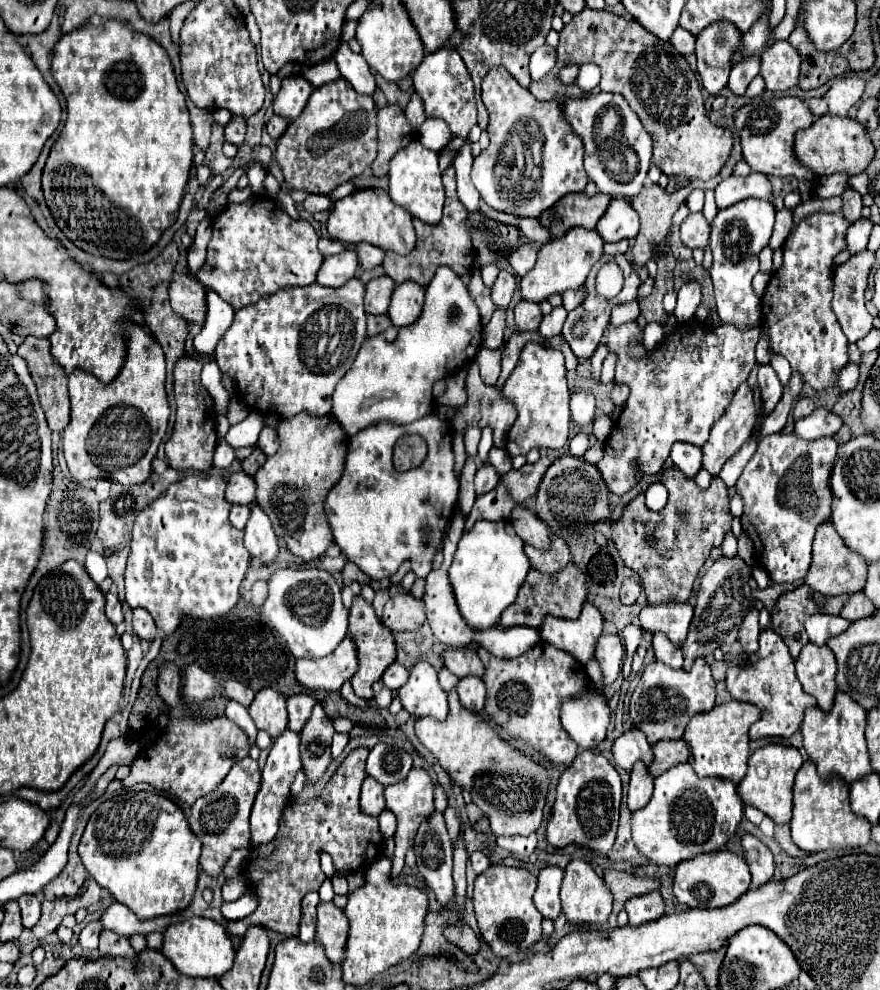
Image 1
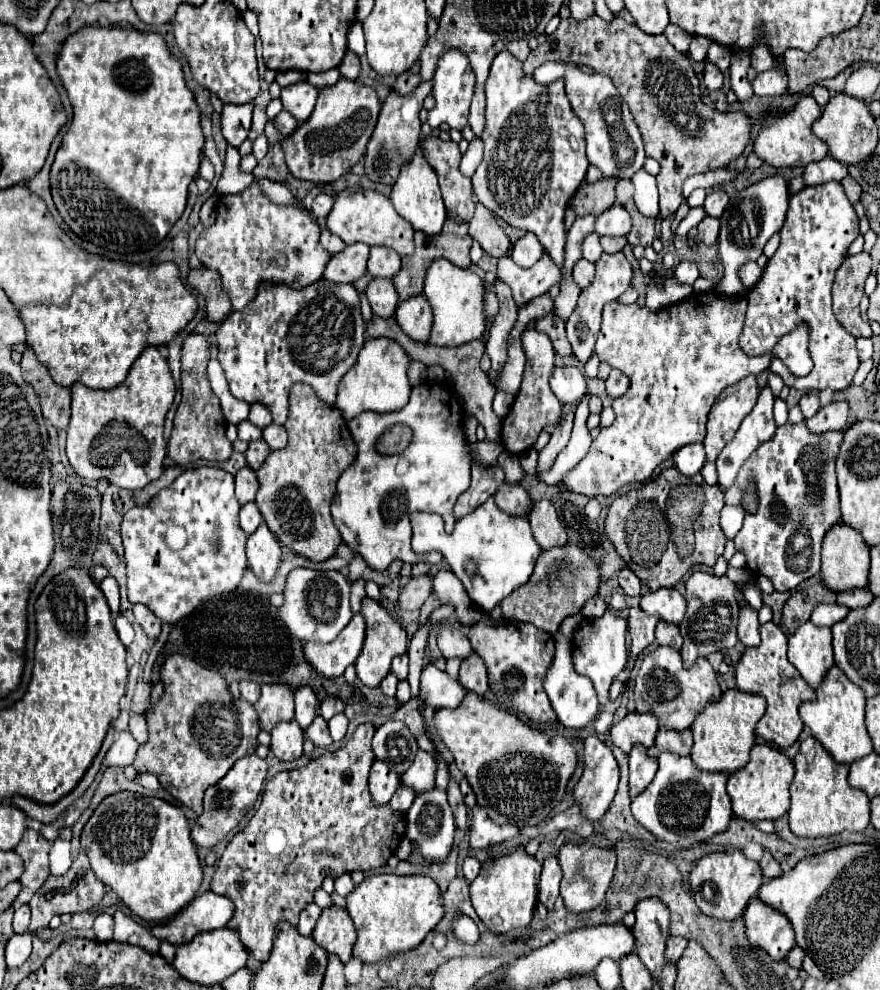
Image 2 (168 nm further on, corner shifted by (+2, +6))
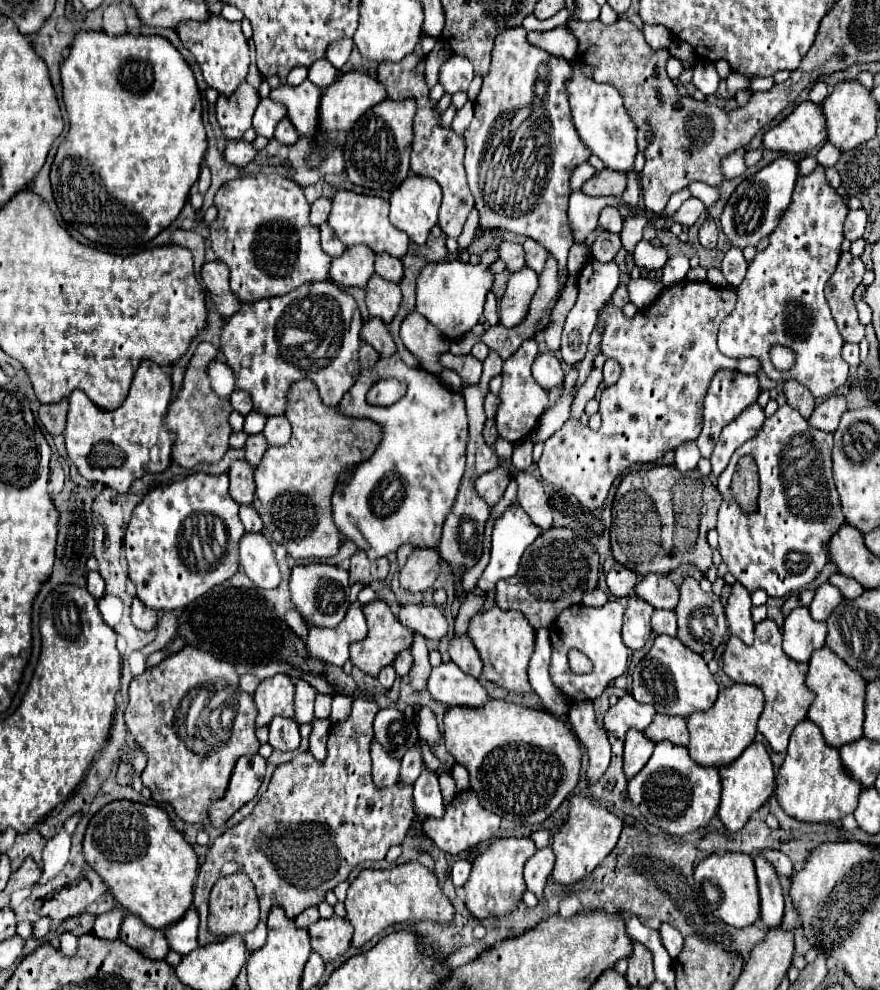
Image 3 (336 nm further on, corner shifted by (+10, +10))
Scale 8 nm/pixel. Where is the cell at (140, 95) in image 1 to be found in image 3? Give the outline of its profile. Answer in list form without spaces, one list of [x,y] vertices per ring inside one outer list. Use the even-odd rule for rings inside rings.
[[[82,31],[72,39],[70,45],[70,55],[62,61],[60,67],[60,75],[62,75],[62,83],[64,83],[64,105],[68,111],[68,119],[70,119],[70,131],[66,135],[66,139],[62,141],[62,145],[58,147],[58,153],[54,157],[52,169],[50,169],[50,181],[52,181],[52,191],[54,191],[54,199],[56,205],[64,217],[64,221],[74,227],[78,233],[82,233],[86,239],[110,247],[110,249],[136,249],[146,245],[148,241],[152,241],[162,229],[166,229],[182,211],[186,199],[188,199],[188,191],[192,187],[192,183],[196,183],[198,173],[200,173],[200,165],[206,153],[206,131],[202,125],[202,99],[196,87],[196,79],[188,67],[188,63],[184,61],[184,57],[178,53],[178,49],[160,35],[116,35],[110,37],[104,31]]]

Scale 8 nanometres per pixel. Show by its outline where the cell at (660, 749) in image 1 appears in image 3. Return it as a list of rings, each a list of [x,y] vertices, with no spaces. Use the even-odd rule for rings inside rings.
[[[656,715],[650,727],[644,731],[644,735],[658,743],[658,741],[672,741],[674,745],[688,745],[688,727],[686,719],[682,717],[668,717],[668,715]]]

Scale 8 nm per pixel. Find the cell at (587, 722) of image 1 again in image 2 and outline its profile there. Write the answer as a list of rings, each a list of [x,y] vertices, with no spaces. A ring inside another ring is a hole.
[[[554,633],[554,641],[556,641],[556,655],[554,661],[544,677],[544,691],[550,697],[552,709],[558,715],[558,721],[564,727],[572,727],[572,729],[582,729],[586,727],[590,721],[596,719],[598,715],[598,697],[594,691],[594,685],[590,683],[590,679],[586,679],[584,675],[578,675],[570,663],[570,643],[566,641],[566,637],[562,633]]]

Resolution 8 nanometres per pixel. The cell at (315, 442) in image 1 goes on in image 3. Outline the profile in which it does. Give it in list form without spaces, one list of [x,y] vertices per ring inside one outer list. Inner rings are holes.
[[[310,379],[294,381],[286,395],[286,411],[284,415],[292,423],[292,439],[282,447],[268,447],[262,463],[254,471],[256,479],[256,493],[252,507],[258,511],[260,519],[264,521],[264,531],[270,535],[272,541],[284,545],[286,551],[294,559],[304,557],[334,557],[340,547],[340,531],[332,521],[332,507],[330,495],[336,487],[338,475],[346,467],[354,467],[360,461],[370,459],[376,451],[378,443],[382,441],[382,425],[374,423],[372,419],[350,419],[340,413],[338,407],[326,407],[320,401],[318,389]]]

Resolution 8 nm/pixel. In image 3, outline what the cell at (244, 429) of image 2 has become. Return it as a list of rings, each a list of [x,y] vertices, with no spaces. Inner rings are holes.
[[[250,411],[246,415],[246,423],[244,423],[244,433],[252,435],[252,433],[262,433],[262,427],[266,425],[266,417],[260,415],[258,411]]]

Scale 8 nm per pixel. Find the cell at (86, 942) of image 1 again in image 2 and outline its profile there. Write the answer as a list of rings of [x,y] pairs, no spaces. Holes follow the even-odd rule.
[[[108,913],[98,915],[96,921],[94,921],[94,931],[96,931],[96,939],[98,941],[110,941],[112,939],[112,931],[114,931],[112,915],[108,915]]]

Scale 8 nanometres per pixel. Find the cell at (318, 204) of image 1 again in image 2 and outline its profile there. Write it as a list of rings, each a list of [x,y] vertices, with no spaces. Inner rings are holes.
[[[320,193],[320,195],[314,199],[310,211],[312,211],[312,215],[314,215],[316,219],[324,219],[324,217],[328,217],[332,205],[334,205],[334,197],[332,197],[332,195],[326,195],[326,193]]]

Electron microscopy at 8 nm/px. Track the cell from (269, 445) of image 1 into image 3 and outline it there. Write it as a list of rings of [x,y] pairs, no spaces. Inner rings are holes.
[[[284,415],[268,417],[262,433],[268,445],[286,445],[290,441],[290,421]]]

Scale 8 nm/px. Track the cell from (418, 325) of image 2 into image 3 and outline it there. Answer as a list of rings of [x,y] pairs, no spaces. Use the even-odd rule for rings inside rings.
[[[416,309],[406,315],[400,327],[400,337],[404,345],[422,361],[422,367],[430,371],[432,375],[440,375],[440,363],[436,357],[444,351],[448,351],[448,339],[442,339],[442,333],[428,323],[424,315],[420,315]]]

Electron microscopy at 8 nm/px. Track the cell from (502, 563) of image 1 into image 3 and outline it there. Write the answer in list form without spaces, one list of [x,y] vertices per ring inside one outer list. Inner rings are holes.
[[[512,505],[506,509],[506,513],[496,520],[494,530],[492,532],[492,546],[488,567],[484,569],[482,577],[478,579],[478,587],[482,591],[492,591],[496,587],[498,581],[502,579],[510,579],[516,575],[518,571],[518,563],[522,553],[526,551],[528,545],[534,543],[534,539],[540,535],[540,529],[530,521],[530,517],[524,513],[524,509],[520,505]]]

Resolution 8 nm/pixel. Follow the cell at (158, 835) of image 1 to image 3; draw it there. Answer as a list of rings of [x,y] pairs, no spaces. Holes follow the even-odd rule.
[[[128,799],[106,803],[86,827],[82,851],[86,863],[90,863],[90,867],[94,867],[94,871],[108,883],[116,901],[128,913],[138,915],[148,927],[164,929],[170,923],[178,921],[192,905],[192,889],[198,875],[198,857],[192,845],[188,845],[188,841],[182,837],[182,833],[174,829],[168,813],[162,807],[142,805]]]

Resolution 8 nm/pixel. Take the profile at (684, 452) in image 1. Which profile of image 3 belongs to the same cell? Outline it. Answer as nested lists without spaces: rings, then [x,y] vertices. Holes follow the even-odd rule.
[[[686,441],[686,443],[682,443],[682,445],[676,449],[674,467],[676,467],[678,471],[684,473],[684,471],[696,469],[698,461],[700,461],[700,451],[698,451],[698,447],[696,447],[694,441]]]

